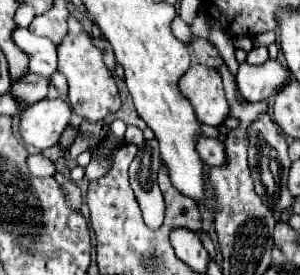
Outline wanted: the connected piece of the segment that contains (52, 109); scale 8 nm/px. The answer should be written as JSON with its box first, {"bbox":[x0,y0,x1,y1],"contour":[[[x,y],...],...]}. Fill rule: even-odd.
{"bbox":[20,99,72,151],"contour":[[[44,99],[20,113],[20,135],[28,147],[38,151],[58,145],[70,125],[72,109],[64,99]]]}

